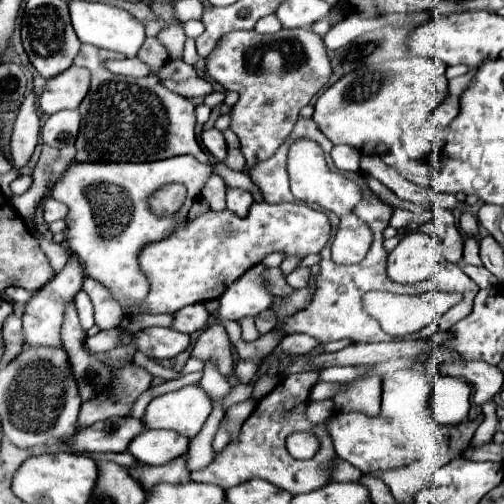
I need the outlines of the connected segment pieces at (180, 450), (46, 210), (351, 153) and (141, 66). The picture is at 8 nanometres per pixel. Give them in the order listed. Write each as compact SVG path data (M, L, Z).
M147 429L135 437L127 449L137 461L147 465L165 465L189 451L189 439L173 431Z
M47 197L47 199L43 201L43 215L45 215L45 221L47 221L47 223L53 223L53 221L57 221L57 219L65 219L67 207L65 207L63 203L55 201L53 197Z
M337 145L337 147L333 147L331 157L333 157L333 163L335 163L337 169L359 173L359 159L361 159L361 153L355 151L353 147L349 147L349 145Z
M137 57L133 59L121 59L121 61L107 61L105 67L111 71L111 73L117 73L117 75L129 75L129 77L145 77L151 73L151 69Z

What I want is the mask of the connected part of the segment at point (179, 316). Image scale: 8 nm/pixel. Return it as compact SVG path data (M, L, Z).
M197 303L197 305L187 305L185 309L173 313L171 329L181 333L193 333L205 329L207 323L209 323L209 313L203 303Z

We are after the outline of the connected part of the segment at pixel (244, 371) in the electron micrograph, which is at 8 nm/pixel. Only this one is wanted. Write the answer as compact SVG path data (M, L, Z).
M239 361L235 365L235 377L239 383L248 384L255 377L257 365L253 361Z

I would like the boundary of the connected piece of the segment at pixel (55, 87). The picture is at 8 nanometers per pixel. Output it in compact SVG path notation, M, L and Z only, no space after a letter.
M71 65L63 73L47 79L47 85L39 97L41 111L53 115L63 109L77 109L89 91L89 71L85 67Z

